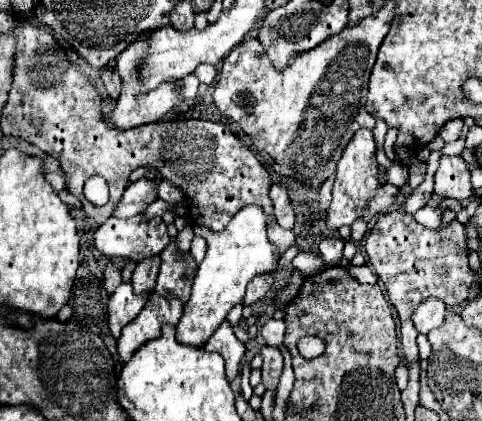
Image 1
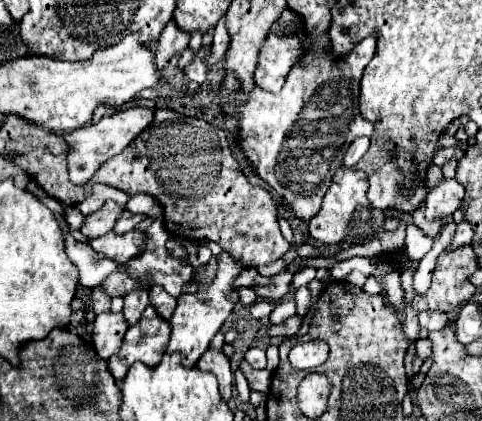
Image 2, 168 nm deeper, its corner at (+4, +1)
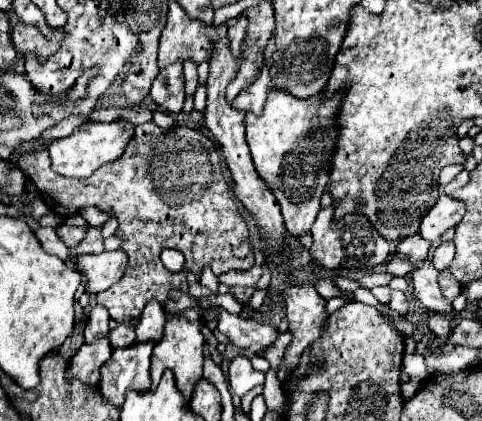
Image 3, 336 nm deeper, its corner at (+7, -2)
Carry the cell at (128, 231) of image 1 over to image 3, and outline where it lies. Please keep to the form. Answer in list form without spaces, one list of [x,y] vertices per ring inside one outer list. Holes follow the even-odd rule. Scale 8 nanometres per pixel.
[[[121,250],[83,254],[75,262],[75,270],[87,276],[85,290],[89,294],[97,294],[111,288],[123,276],[125,266],[127,266],[127,256]]]

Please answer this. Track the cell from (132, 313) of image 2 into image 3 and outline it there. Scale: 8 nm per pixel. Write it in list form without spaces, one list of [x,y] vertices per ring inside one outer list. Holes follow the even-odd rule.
[[[117,324],[115,330],[109,332],[109,344],[113,348],[127,348],[135,342],[135,324]]]

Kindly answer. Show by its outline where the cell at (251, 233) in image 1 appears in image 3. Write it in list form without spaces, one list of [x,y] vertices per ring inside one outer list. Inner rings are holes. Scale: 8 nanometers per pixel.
[[[177,316],[167,320],[163,338],[155,344],[153,356],[151,356],[151,382],[153,382],[151,388],[153,390],[157,388],[163,372],[171,370],[175,376],[175,384],[185,398],[185,404],[193,398],[197,380],[201,380],[201,376],[203,376],[203,344],[205,344],[205,340],[203,340],[203,334],[199,332],[201,324],[203,322],[189,322],[189,320],[177,318]]]

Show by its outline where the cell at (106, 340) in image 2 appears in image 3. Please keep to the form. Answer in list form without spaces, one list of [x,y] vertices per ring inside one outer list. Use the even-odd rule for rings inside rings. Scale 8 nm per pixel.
[[[99,338],[95,344],[83,344],[79,352],[69,360],[69,368],[65,372],[67,380],[81,380],[87,386],[97,386],[99,382],[99,368],[109,360],[113,348],[107,338]]]

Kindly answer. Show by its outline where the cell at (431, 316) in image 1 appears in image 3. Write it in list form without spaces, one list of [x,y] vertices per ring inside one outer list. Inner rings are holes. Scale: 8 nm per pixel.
[[[429,314],[425,324],[427,324],[429,332],[433,332],[435,336],[441,336],[441,338],[451,332],[451,318],[445,314]]]

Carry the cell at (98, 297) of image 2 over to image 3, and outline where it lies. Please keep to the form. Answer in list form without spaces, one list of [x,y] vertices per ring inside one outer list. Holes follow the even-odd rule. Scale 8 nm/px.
[[[95,306],[93,310],[91,310],[91,314],[89,314],[89,318],[87,318],[87,326],[85,326],[85,342],[89,344],[93,344],[95,340],[97,340],[97,336],[99,336],[99,332],[103,332],[103,336],[105,334],[109,334],[109,312],[107,312],[107,308],[105,306]]]

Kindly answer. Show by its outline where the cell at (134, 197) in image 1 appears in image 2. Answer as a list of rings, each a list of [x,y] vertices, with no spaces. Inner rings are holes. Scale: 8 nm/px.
[[[106,201],[96,213],[92,213],[92,215],[88,215],[86,217],[86,221],[84,221],[84,227],[82,227],[82,233],[90,239],[90,237],[100,237],[100,235],[104,235],[104,233],[108,233],[114,225],[116,225],[116,221],[118,221],[118,217],[122,215],[122,207],[118,207],[116,205],[116,201]]]

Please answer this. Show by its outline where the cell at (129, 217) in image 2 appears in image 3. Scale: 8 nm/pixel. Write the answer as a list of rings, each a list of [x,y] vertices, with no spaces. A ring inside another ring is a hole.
[[[89,228],[87,230],[87,236],[75,246],[75,248],[69,248],[69,256],[65,262],[81,256],[81,254],[99,254],[103,252],[103,238],[101,238],[101,228]]]

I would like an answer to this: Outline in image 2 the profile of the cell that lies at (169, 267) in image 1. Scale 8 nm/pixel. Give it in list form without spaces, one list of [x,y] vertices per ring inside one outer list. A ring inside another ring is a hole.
[[[156,285],[156,287],[150,287],[150,305],[164,317],[164,319],[170,319],[172,311],[176,309],[176,299],[172,295],[168,295],[164,291],[164,287]]]

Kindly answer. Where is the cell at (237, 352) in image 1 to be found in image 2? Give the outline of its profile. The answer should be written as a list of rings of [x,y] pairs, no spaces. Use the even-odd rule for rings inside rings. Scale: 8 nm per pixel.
[[[208,349],[200,357],[200,361],[198,361],[198,369],[210,369],[210,373],[214,373],[218,377],[220,393],[228,401],[230,393],[232,393],[232,367],[230,367],[230,359],[222,351]]]

